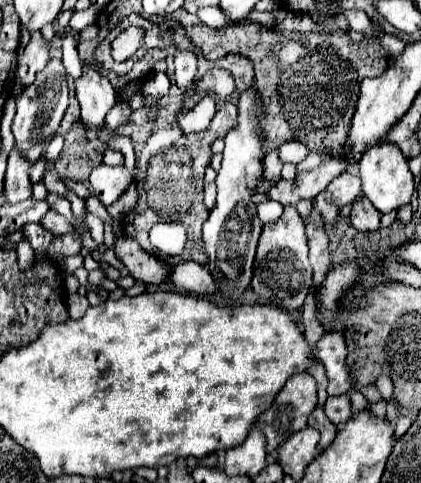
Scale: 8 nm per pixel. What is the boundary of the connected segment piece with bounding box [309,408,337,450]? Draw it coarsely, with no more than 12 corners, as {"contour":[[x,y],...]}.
{"contour":[[315,408],[309,426],[321,432],[319,448],[325,450],[337,434],[337,426]]}

